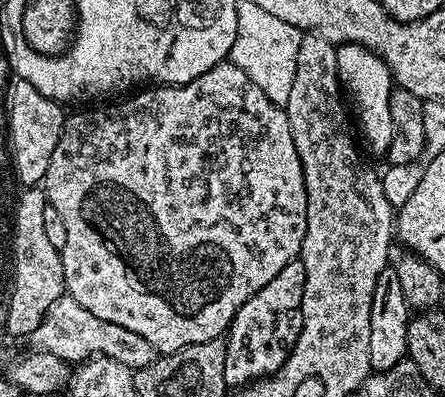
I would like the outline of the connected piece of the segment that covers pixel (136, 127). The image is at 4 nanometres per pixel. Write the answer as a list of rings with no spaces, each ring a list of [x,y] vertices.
[[[231,61],[214,65],[214,69],[202,73],[202,77],[194,77],[194,81],[189,83],[152,85],[132,94],[124,97],[129,97],[129,99],[124,99],[121,103],[114,104],[113,107],[104,107],[101,111],[84,111],[81,115],[69,114],[65,118],[64,128],[58,137],[58,145],[54,145],[54,154],[50,156],[50,166],[46,168],[42,190],[49,207],[58,209],[62,222],[66,224],[66,245],[60,250],[65,292],[72,295],[74,301],[78,301],[78,305],[82,305],[82,309],[90,309],[90,313],[94,313],[94,317],[102,317],[102,321],[111,321],[114,325],[122,325],[122,329],[130,329],[130,333],[138,333],[138,337],[146,337],[146,341],[150,341],[150,345],[154,345],[154,349],[158,353],[171,353],[181,351],[190,345],[198,345],[211,339],[221,338],[227,332],[238,309],[242,305],[246,305],[246,301],[250,301],[250,297],[254,297],[254,293],[258,293],[258,289],[262,289],[262,285],[270,285],[270,281],[274,281],[274,277],[278,277],[278,273],[282,273],[282,269],[286,269],[286,265],[299,260],[302,241],[306,237],[306,181],[302,173],[302,161],[298,157],[298,149],[294,149],[294,137],[290,133],[287,110],[274,105],[274,101],[270,101],[270,97],[266,97],[266,93],[262,93],[262,89],[258,89],[258,85],[254,85],[254,81],[250,81],[250,77],[246,73],[242,73],[242,69],[238,69],[238,65],[234,65]]]

